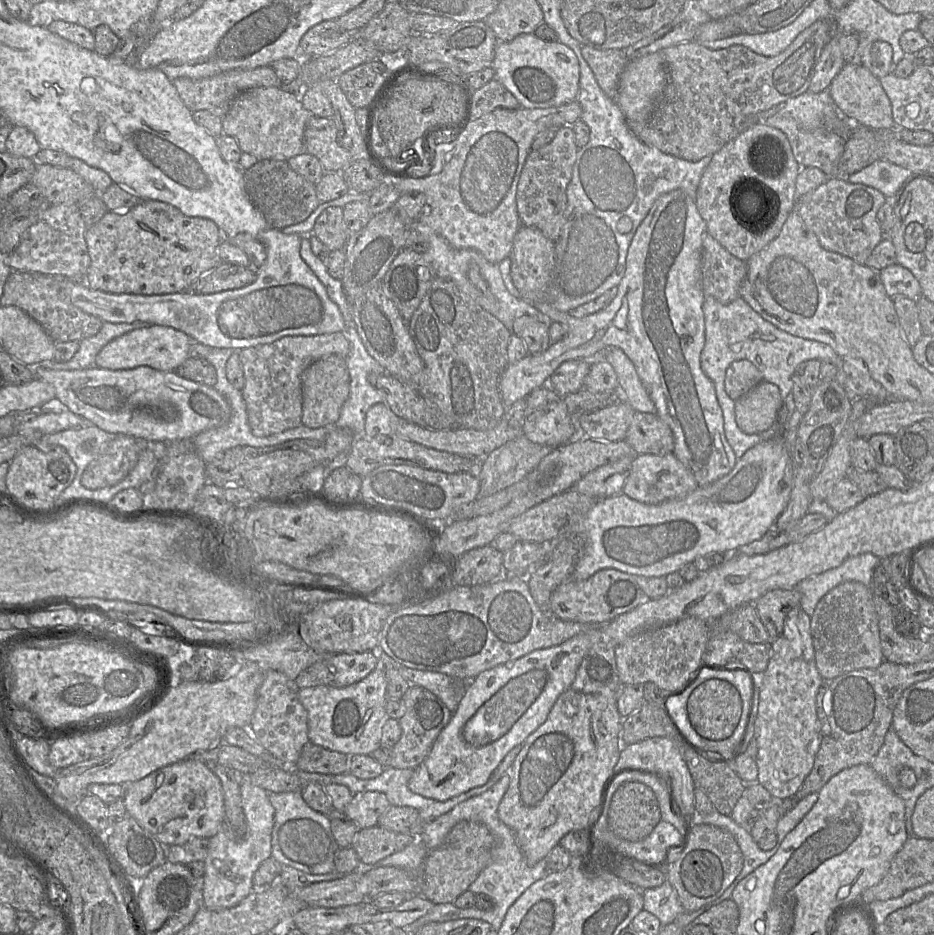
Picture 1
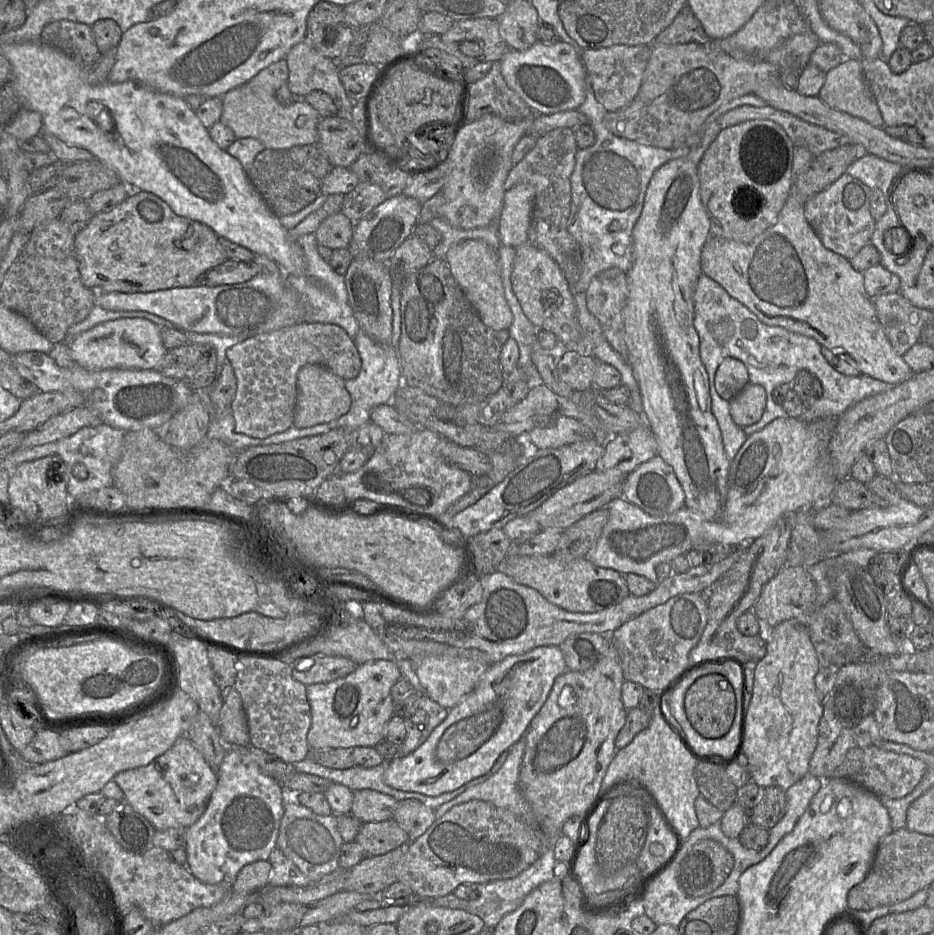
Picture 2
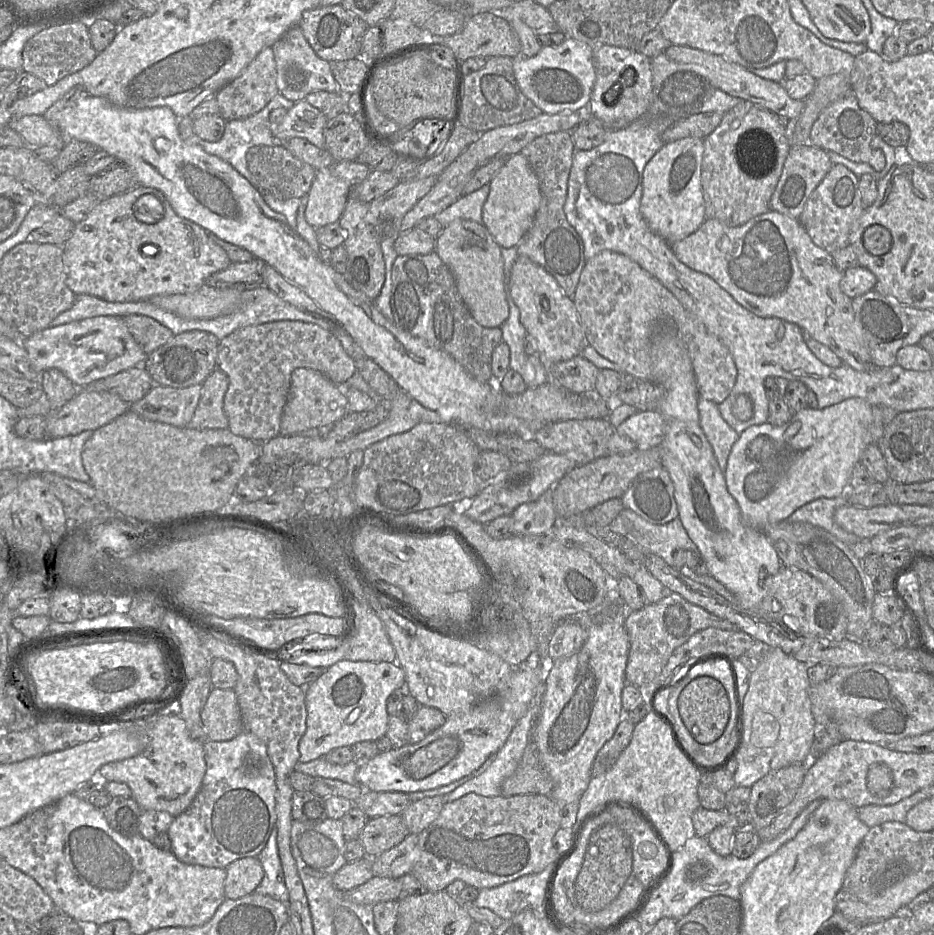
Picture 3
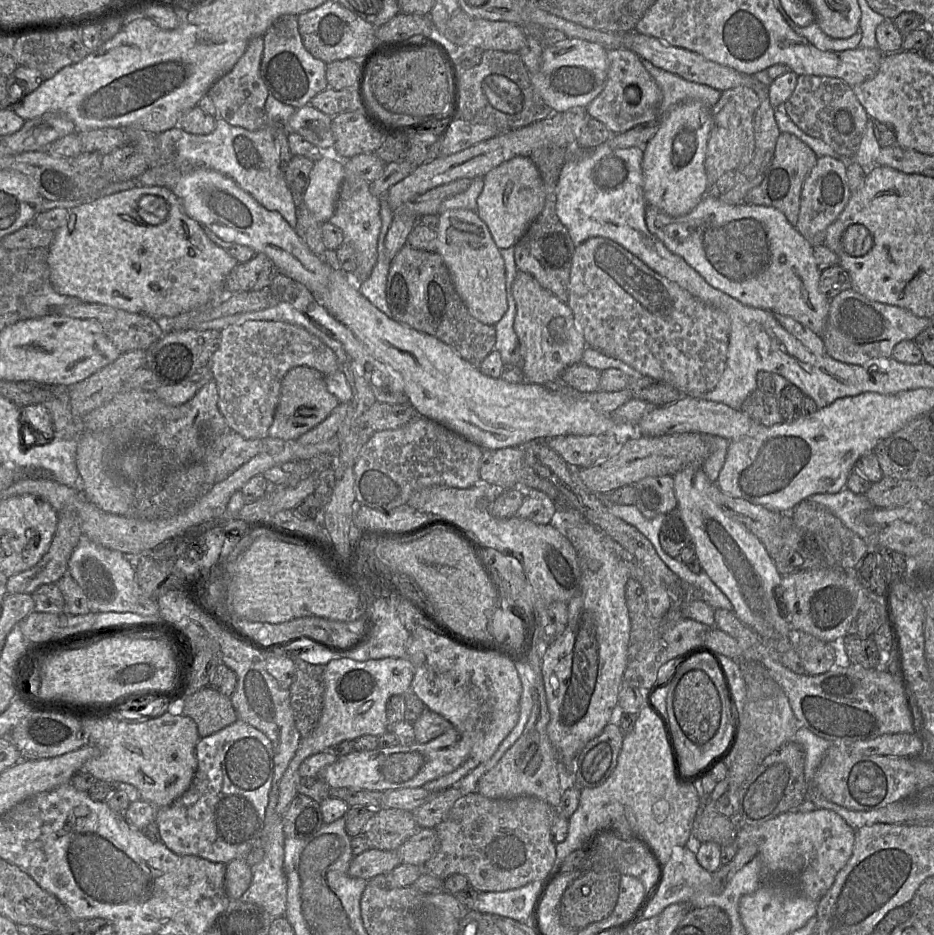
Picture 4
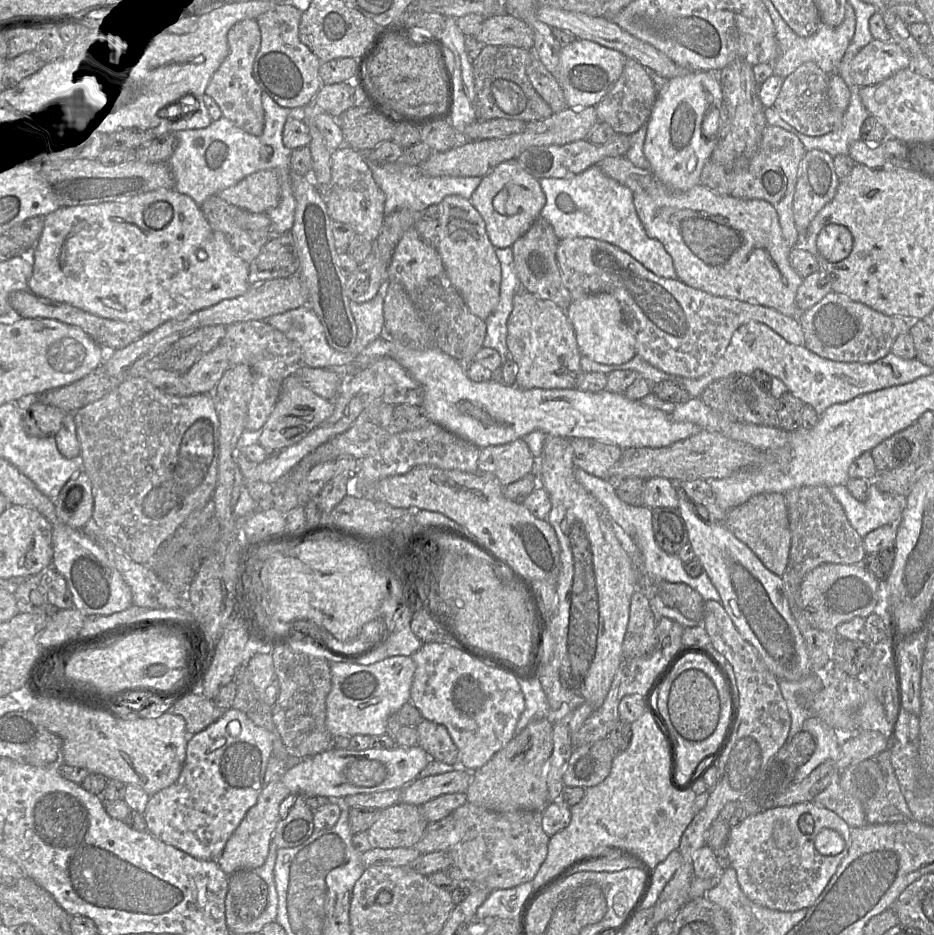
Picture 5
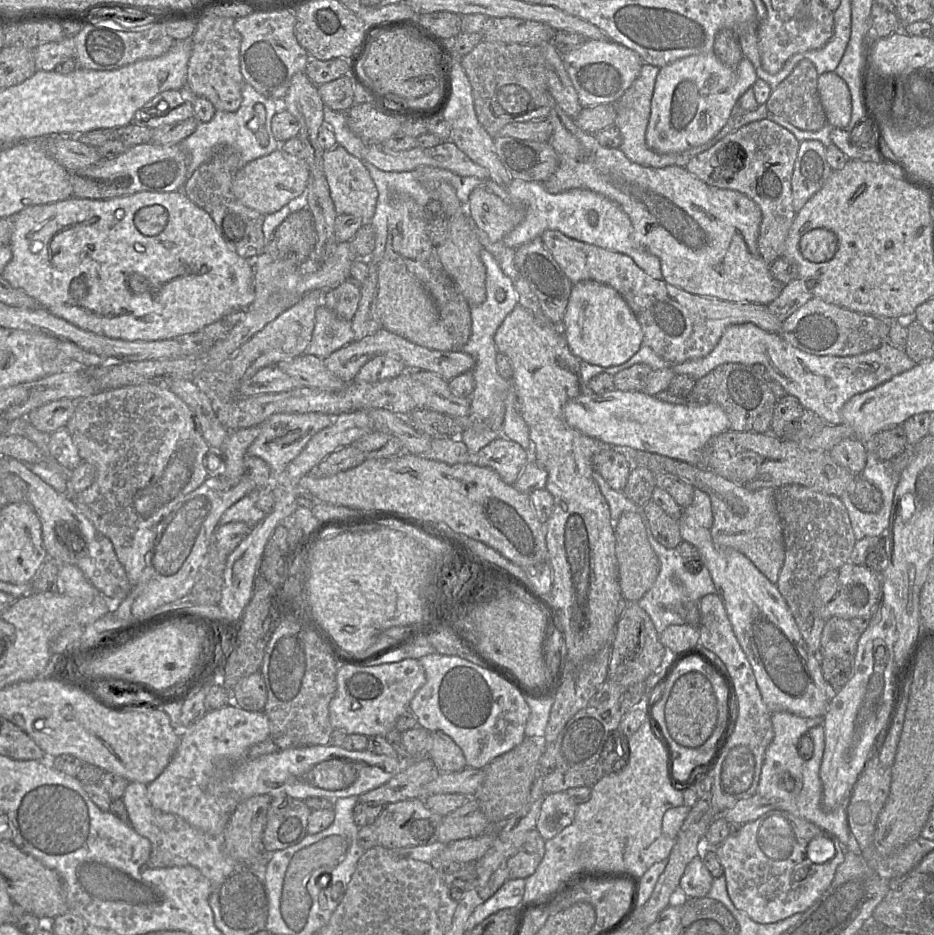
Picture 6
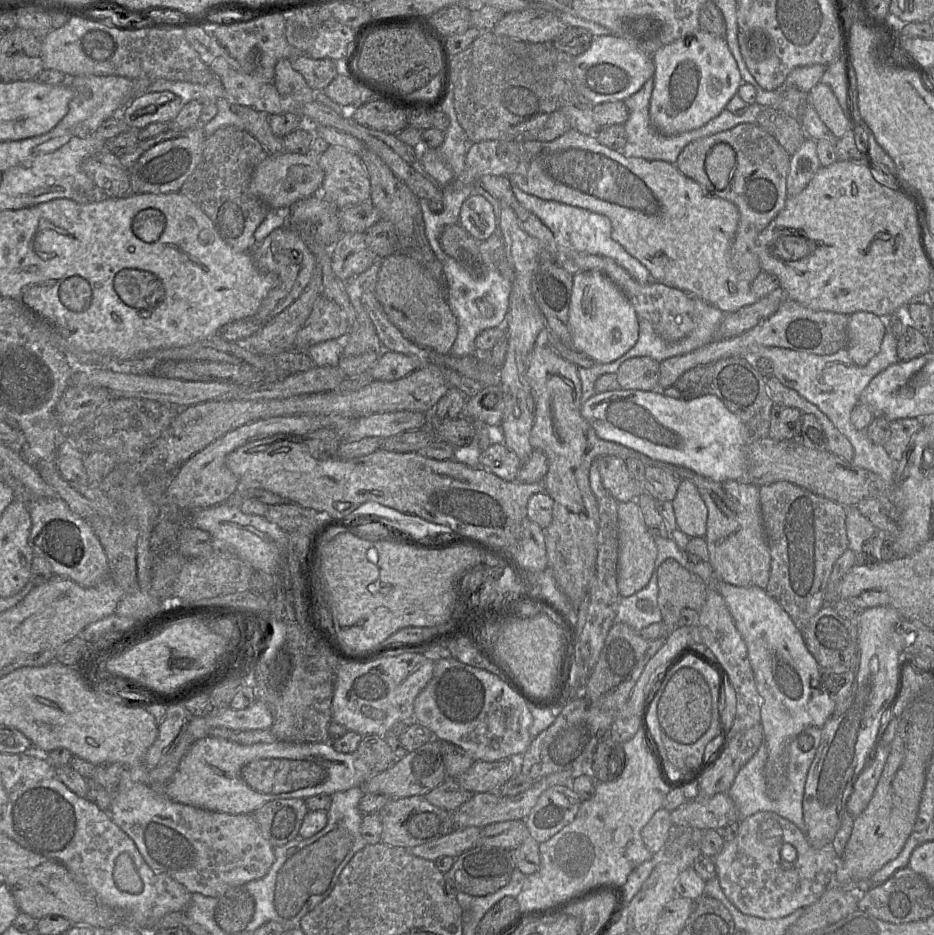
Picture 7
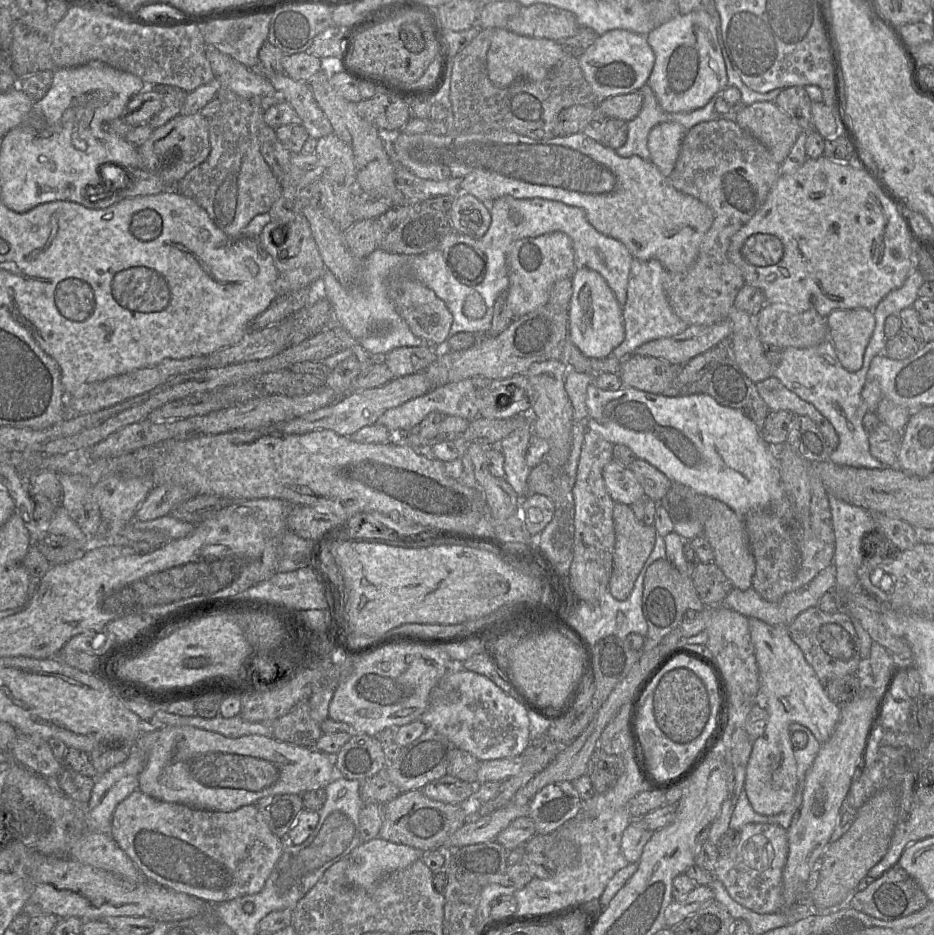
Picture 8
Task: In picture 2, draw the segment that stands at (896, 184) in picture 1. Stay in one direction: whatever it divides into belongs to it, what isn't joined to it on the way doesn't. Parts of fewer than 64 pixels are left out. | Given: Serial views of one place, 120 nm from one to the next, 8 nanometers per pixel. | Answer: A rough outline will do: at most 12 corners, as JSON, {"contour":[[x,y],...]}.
{"contour":[[866,153],[846,173],[886,194],[903,167]]}

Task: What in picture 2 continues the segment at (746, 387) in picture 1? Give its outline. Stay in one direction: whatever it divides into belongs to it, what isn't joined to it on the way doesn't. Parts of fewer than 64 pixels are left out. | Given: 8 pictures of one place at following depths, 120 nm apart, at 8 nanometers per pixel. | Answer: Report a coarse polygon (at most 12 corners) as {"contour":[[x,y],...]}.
{"contour":[[726,357],[714,384],[731,401],[749,384],[745,364]]}

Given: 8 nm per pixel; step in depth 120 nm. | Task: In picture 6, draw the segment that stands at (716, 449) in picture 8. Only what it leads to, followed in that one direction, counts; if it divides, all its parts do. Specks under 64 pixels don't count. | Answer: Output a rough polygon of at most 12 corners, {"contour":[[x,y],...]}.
{"contour":[[586,392],[566,423],[694,466],[730,430],[717,404]]}

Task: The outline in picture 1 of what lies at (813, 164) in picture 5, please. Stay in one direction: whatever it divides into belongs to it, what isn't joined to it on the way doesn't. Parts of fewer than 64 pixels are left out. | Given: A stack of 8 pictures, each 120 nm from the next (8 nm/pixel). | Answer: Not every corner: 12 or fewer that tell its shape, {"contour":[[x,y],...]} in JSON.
{"contour":[[829,178],[798,212],[824,249],[865,265],[884,239],[875,188]]}

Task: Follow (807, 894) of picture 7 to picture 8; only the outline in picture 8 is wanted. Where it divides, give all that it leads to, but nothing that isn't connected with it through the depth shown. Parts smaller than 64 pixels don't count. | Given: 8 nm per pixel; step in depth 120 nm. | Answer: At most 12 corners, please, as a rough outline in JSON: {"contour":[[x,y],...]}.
{"contour":[[748,823],[714,878],[759,914],[783,910],[787,829]]}

